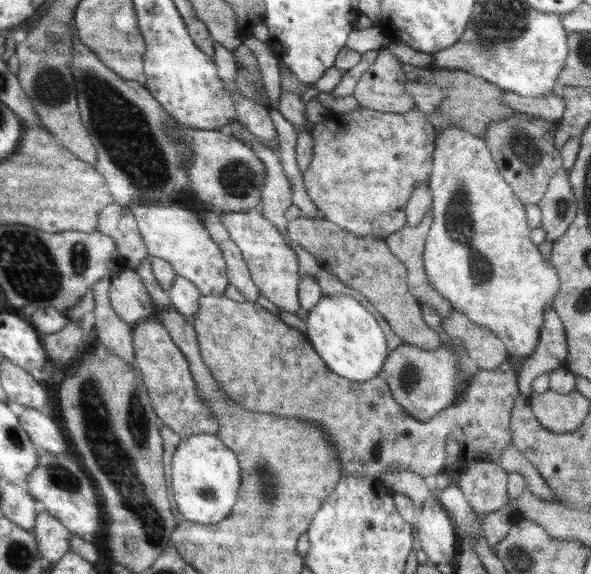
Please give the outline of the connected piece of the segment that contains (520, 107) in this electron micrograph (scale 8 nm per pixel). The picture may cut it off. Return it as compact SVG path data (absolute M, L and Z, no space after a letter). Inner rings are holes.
M504 91L501 96L503 96L503 103L506 106L520 114L531 114L548 121L559 120L563 117L565 102L563 98L556 96L553 92L549 92L541 98L520 96L515 92L508 91Z

